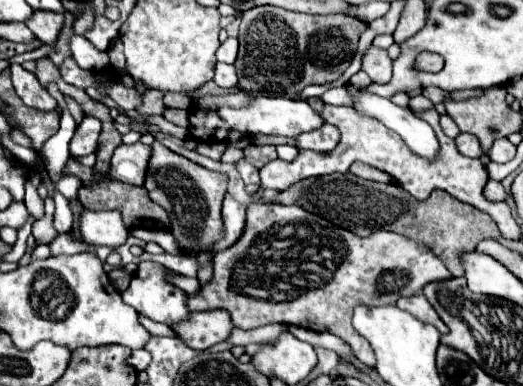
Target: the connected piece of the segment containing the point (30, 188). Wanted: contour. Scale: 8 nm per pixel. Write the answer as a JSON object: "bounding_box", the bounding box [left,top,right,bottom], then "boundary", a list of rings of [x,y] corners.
{"bounding_box":[24,180,44,220],"boundary":[[[26,180],[26,196],[24,196],[24,204],[28,208],[28,214],[36,220],[44,218],[44,200],[40,198],[38,190],[34,188],[34,184],[30,180]]]}

